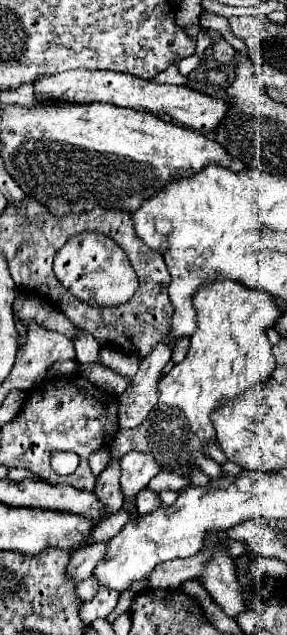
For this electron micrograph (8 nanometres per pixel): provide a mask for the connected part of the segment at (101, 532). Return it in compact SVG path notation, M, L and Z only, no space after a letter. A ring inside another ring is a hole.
M124 505L118 513L102 519L98 523L98 527L94 529L94 543L108 543L108 539L114 537L114 535L118 535L118 531L130 521L128 517L130 517L130 511Z

